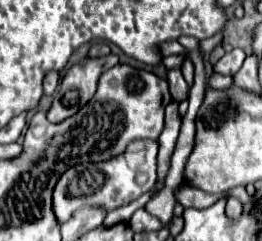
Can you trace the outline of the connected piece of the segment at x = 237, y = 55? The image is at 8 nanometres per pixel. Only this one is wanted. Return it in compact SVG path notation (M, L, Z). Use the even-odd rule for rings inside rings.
M234 48L232 52L224 54L224 56L212 66L212 72L216 72L216 74L232 74L232 72L234 72L234 74L236 74L236 72L240 70L244 58L246 58L244 50Z

